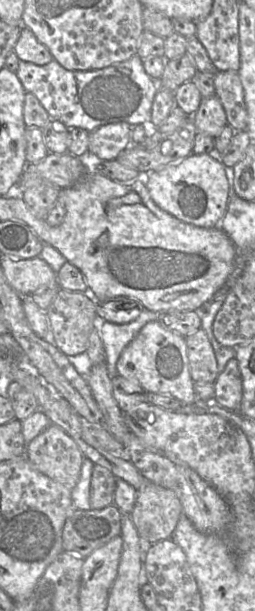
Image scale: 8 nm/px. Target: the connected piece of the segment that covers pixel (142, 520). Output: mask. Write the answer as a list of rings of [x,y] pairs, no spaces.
[[[148,480],[137,490],[130,514],[141,541],[150,545],[172,539],[182,513],[182,505],[174,491]]]

